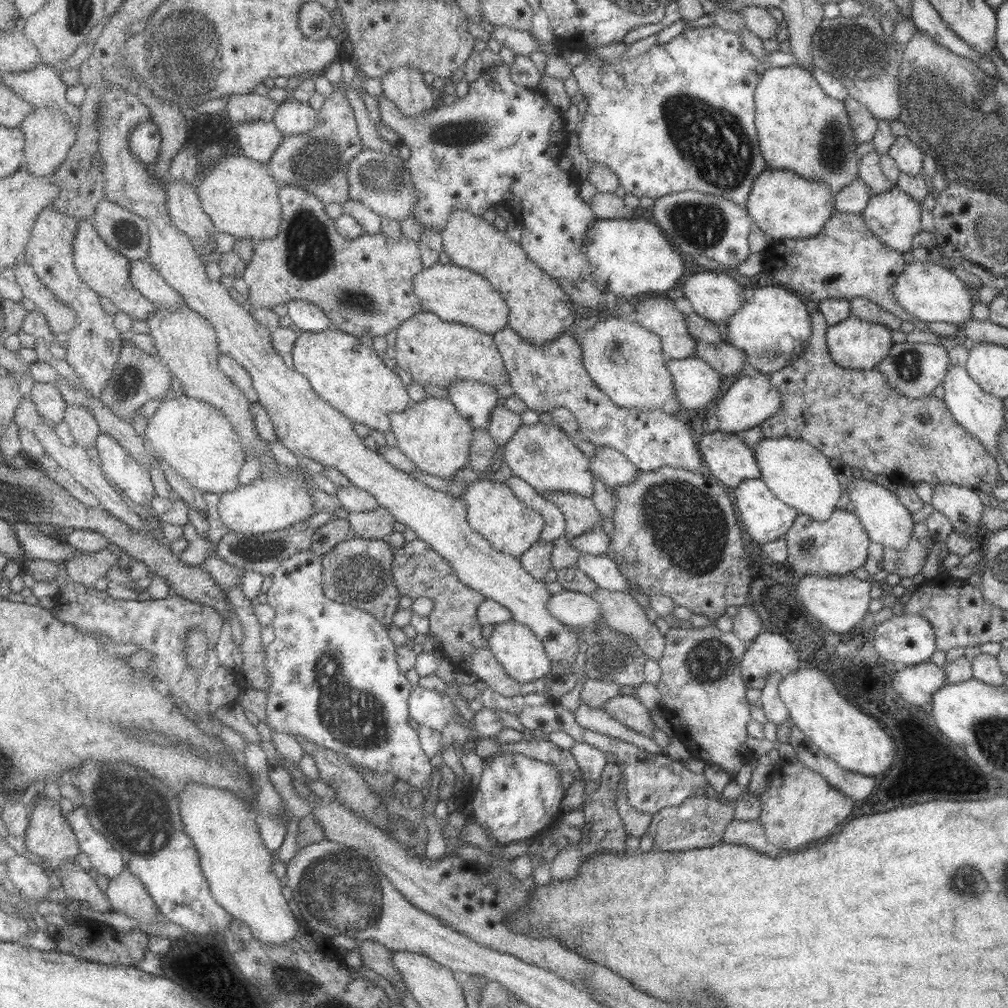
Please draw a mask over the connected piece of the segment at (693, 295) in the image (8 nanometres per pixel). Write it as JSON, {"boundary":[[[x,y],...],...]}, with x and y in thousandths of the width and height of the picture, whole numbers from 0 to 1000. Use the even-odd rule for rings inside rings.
{"boundary":[[[717,268],[688,272],[679,282],[680,295],[692,313],[716,323],[736,306],[743,292],[736,278],[728,276],[732,275]]]}

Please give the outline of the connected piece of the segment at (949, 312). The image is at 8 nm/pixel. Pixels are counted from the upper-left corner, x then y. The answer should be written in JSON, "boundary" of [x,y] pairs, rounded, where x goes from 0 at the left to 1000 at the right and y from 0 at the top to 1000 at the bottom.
{"boundary":[[[903,259],[888,280],[886,291],[893,304],[913,318],[944,319],[952,322],[964,316],[964,293],[958,281],[940,266],[926,260]]]}

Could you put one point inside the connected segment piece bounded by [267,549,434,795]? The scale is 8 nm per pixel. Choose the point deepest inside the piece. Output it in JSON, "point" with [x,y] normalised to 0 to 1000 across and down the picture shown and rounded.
{"point":[334,676]}

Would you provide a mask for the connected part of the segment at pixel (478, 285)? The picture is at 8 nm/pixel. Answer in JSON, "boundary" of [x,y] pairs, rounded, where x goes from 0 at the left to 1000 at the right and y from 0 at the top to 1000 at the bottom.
{"boundary":[[[435,261],[414,274],[412,286],[423,308],[432,310],[440,318],[468,323],[490,333],[505,325],[507,306],[499,290],[485,276],[467,266]]]}

